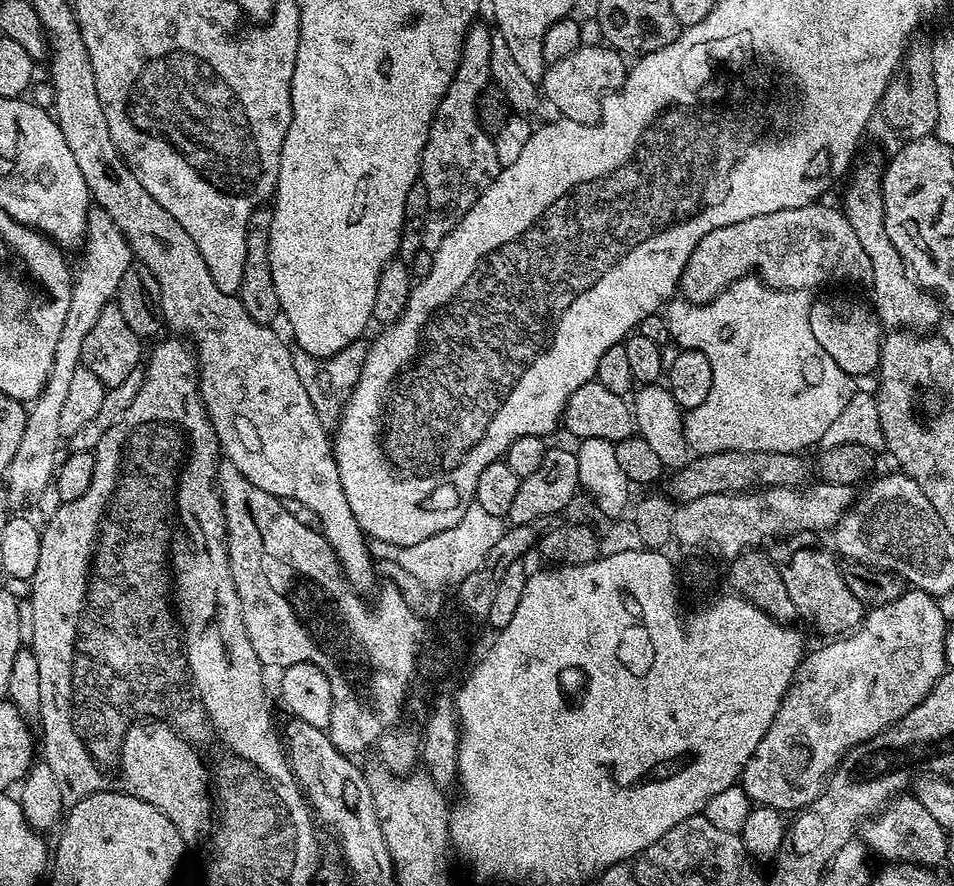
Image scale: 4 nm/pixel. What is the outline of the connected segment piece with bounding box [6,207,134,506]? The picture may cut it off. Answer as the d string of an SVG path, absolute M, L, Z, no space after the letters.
M93 207L88 213L88 225L86 226L86 234L82 245L83 252L84 257L80 260L80 269L75 269L74 272L72 289L70 290L70 307L66 310L66 322L62 322L62 331L54 349L54 362L50 362L50 374L46 378L43 390L36 395L36 399L31 401L30 407L27 409L26 430L22 430L22 442L18 442L18 450L14 450L14 458L8 467L6 491L8 493L8 503L12 506L28 503L31 505L39 499L48 484L53 483L54 473L58 467L56 451L59 450L60 444L62 448L62 437L58 430L58 421L62 410L62 401L66 399L70 390L70 382L74 379L74 370L82 367L80 363L82 338L86 338L86 334L90 334L91 327L98 320L98 314L102 314L104 307L113 303L118 290L118 282L122 282L122 274L126 270L126 266L134 263L134 257L126 238L118 230L118 226L114 226L110 214L106 214L101 208L97 207Z

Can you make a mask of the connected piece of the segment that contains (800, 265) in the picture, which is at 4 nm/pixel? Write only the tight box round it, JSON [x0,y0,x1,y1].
[679,203,872,304]

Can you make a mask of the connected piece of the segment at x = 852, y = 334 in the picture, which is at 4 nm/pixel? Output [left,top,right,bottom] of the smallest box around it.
[810,298,882,376]

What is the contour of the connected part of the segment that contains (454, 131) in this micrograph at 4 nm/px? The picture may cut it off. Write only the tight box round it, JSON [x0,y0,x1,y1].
[418,23,501,254]

